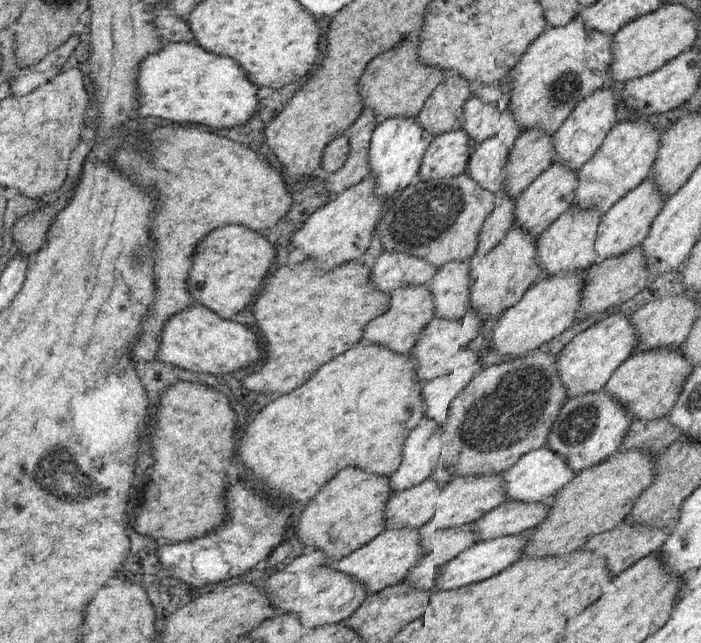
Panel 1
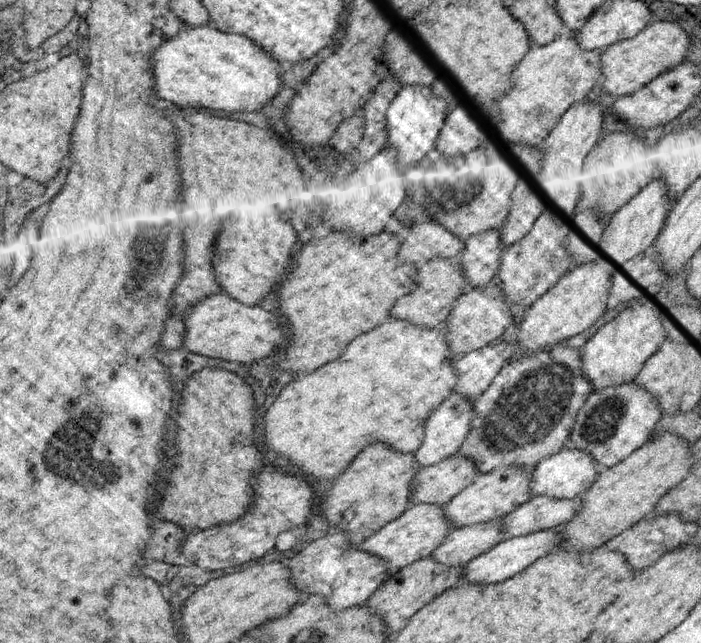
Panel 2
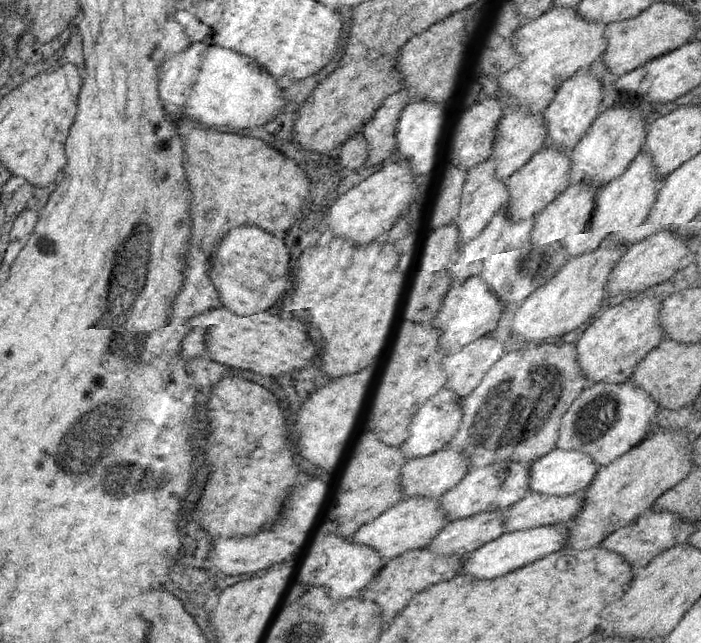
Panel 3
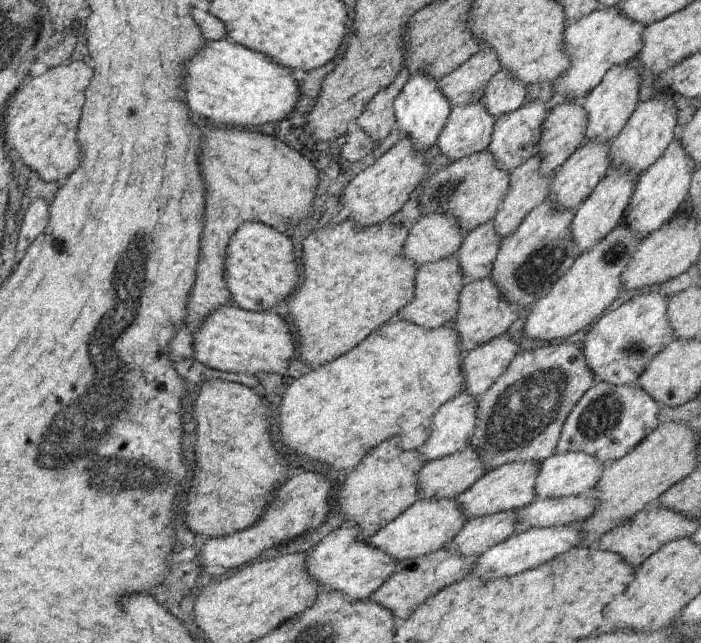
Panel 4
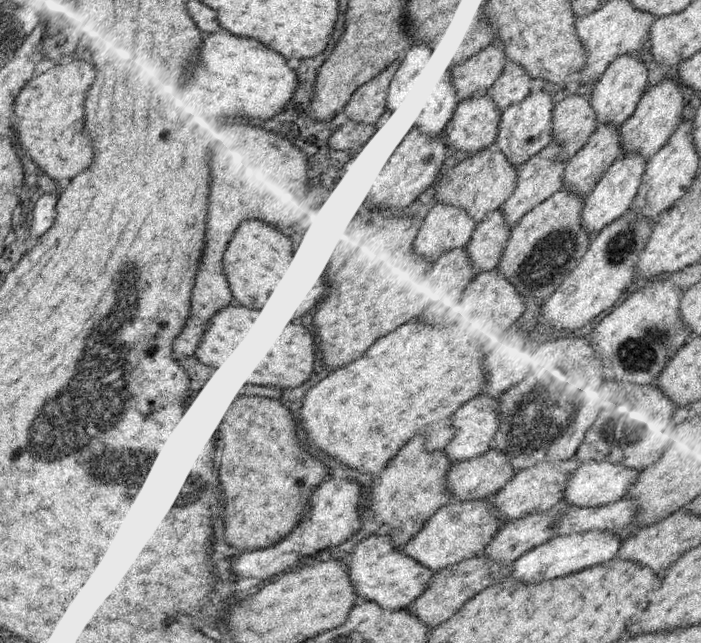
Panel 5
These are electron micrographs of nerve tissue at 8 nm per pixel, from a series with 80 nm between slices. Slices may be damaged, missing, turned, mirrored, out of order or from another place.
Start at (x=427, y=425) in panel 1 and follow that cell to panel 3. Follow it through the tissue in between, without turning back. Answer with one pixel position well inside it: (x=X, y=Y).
(x=434, y=428)

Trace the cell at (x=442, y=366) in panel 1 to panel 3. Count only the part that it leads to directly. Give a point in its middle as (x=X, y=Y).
(x=471, y=311)

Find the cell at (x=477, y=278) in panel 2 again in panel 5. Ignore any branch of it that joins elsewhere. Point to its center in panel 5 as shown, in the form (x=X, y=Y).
(x=490, y=237)

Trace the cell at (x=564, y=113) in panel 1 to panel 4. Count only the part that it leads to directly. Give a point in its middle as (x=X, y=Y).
(x=605, y=38)

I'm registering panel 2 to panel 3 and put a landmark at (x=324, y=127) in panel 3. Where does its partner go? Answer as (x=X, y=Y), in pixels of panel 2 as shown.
(x=330, y=109)

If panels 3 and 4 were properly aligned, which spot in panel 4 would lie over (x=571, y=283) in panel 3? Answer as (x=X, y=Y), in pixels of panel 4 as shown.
(x=571, y=290)

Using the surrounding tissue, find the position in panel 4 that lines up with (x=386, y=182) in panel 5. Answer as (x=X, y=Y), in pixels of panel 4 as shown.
(x=382, y=180)

